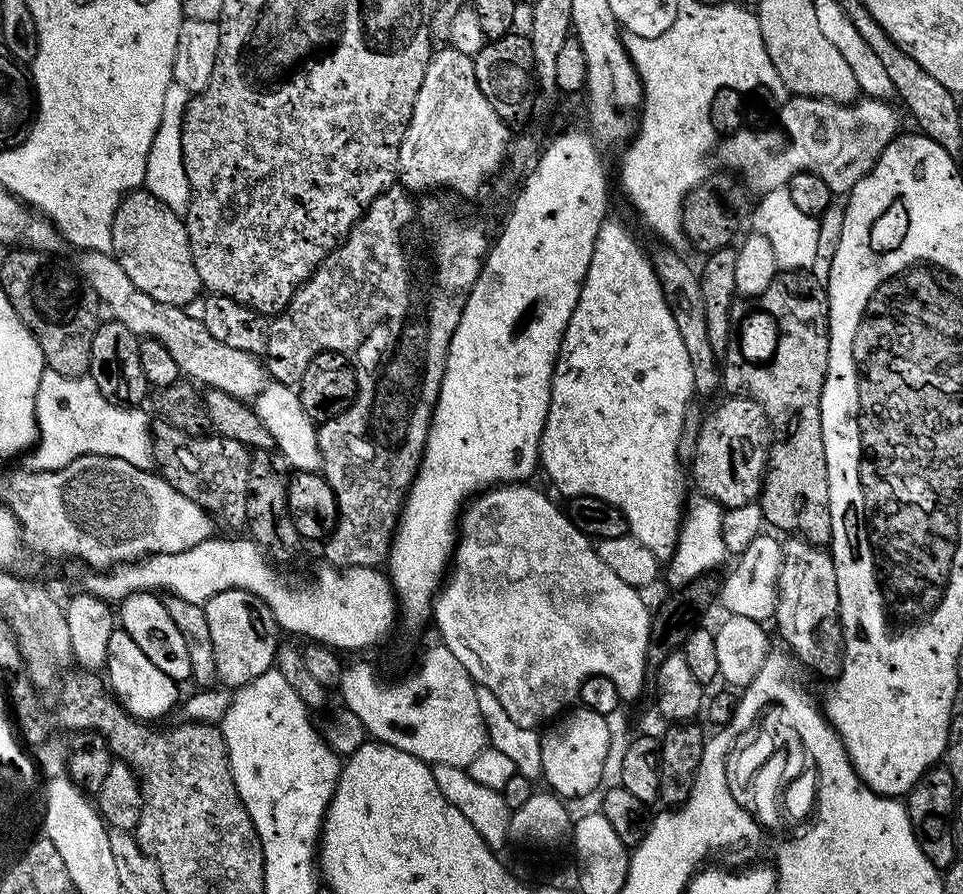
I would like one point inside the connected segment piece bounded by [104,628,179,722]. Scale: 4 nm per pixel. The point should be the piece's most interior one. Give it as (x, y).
(146, 693)

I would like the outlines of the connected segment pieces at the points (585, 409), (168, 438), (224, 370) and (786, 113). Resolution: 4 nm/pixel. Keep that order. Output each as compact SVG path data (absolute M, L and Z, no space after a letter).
M613 218L605 219L604 224L598 230L598 238L594 246L594 254L590 258L590 270L588 277L584 280L584 285L580 291L578 298L578 306L574 306L574 314L570 314L570 322L566 326L566 334L562 338L562 346L560 347L560 357L556 360L556 369L552 375L552 389L550 390L550 406L546 414L546 426L542 430L542 438L540 439L540 464L542 465L542 472L552 479L552 484L558 491L564 495L564 498L571 498L574 496L593 496L594 498L602 498L602 502L610 502L610 506L618 506L618 510L622 510L622 514L628 523L628 530L632 537L638 542L642 542L642 546L646 546L646 550L650 550L656 556L656 559L661 562L668 562L675 554L675 546L678 542L681 519L686 509L686 493L684 494L684 480L686 484L686 472L680 469L680 435L684 432L684 415L688 412L688 399L693 399L694 396L694 370L690 370L690 357L686 354L686 345L682 343L682 334L678 334L678 326L674 323L674 314L670 314L668 303L664 301L664 295L660 289L660 283L656 277L656 271L652 268L652 261L649 253L643 252L640 249L640 244Z
M159 418L151 421L152 458L159 475L164 477L178 494L186 494L195 504L201 504L213 517L224 520L245 519L244 507L250 482L250 449L242 442L234 442L225 436L213 435L212 472L204 472L203 439L188 436L182 430L170 426Z
M84 252L81 257L79 275L94 290L101 305L107 311L108 308L112 311L109 312L111 319L122 322L122 326L126 326L126 330L130 330L135 336L162 342L162 346L170 350L174 362L178 362L181 373L189 381L241 398L255 398L263 390L266 368L257 357L218 342L218 338L214 338L202 321L193 313L191 316L188 310L158 302L150 298L150 294L142 294L142 290L138 290L134 282L130 282L126 270L122 270L115 256L106 252Z
M793 95L779 105L778 125L780 132L773 130L741 130L727 137L719 145L718 156L732 172L744 179L745 189L753 188L756 194L770 192L787 185L788 180L799 172L813 172L830 186L834 194L847 194L854 185L861 183L886 150L890 141L896 139L896 112L888 100L860 98L851 104L837 104L835 100L820 100L817 96Z

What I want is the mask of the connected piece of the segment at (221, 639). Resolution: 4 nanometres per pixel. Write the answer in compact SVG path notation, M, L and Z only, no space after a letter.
M237 588L222 590L204 605L204 613L206 622L210 622L210 639L214 641L216 679L223 687L235 690L246 686L275 665L278 625L262 598Z

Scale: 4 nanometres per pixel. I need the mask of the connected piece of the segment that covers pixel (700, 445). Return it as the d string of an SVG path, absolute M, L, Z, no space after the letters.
M729 395L728 400L724 400L704 421L700 424L700 433L696 436L696 449L692 452L692 472L690 468L690 480L697 484L696 488L699 489L701 493L708 496L712 500L716 500L717 503L724 509L730 509L734 506L746 506L747 504L753 503L760 495L760 489L764 486L764 474L768 468L768 449L771 448L773 438L772 429L768 427L768 415L762 410L762 406L758 406L758 402L754 402L750 398L745 396L734 396Z

